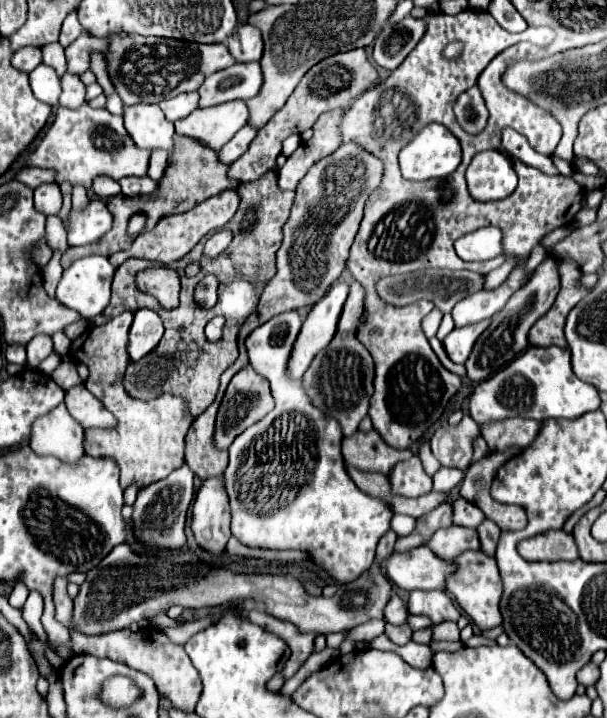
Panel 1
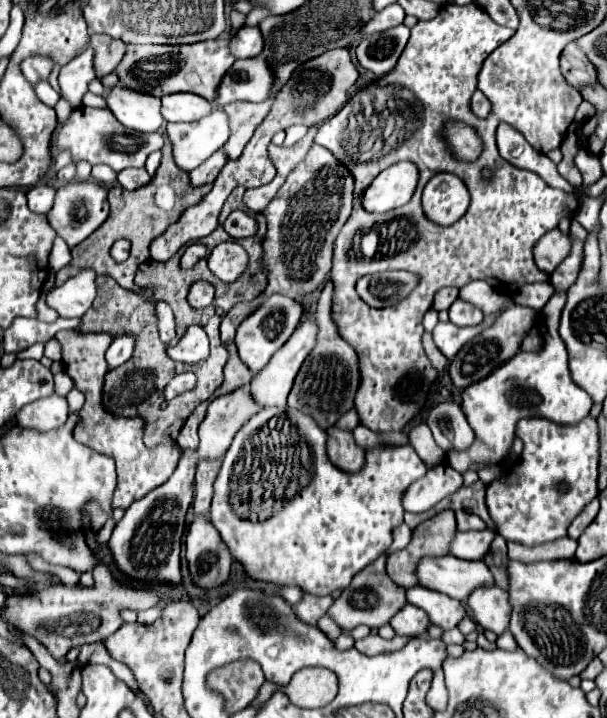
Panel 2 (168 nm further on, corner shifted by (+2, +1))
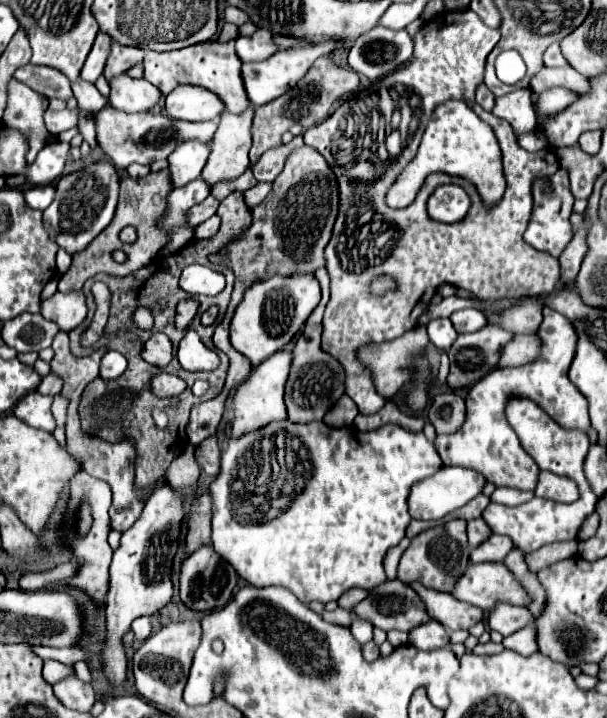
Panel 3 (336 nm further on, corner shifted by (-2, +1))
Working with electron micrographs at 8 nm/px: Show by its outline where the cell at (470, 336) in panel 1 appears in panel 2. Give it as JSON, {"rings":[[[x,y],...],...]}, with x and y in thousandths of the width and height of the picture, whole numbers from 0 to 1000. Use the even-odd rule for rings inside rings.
{"rings":[[[819,437],[799,440],[799,448],[792,454],[783,454],[783,457],[756,457],[756,454],[750,454],[743,448],[720,448],[720,454],[710,462],[713,465],[713,476],[730,490],[730,496],[736,501],[746,501],[746,496],[756,490],[756,485],[769,474],[776,474],[783,465],[789,465],[796,457],[812,451],[815,443],[819,443]]]}

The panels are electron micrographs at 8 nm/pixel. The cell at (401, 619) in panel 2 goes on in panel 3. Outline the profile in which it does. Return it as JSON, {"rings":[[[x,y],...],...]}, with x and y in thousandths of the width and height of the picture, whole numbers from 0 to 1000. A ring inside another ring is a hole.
{"rings":[[[707,864],[700,869],[684,872],[674,880],[674,897],[687,900],[694,905],[727,903],[727,900],[740,897],[740,880],[720,864]]]}

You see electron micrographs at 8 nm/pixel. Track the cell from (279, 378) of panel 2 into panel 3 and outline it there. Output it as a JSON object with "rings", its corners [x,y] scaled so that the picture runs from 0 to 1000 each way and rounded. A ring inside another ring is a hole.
{"rings":[[[466,485],[463,490],[453,490],[443,501],[430,504],[417,521],[390,540],[384,552],[384,582],[381,582],[381,607],[404,604],[410,599],[423,599],[437,593],[440,588],[450,585],[466,585],[473,582],[473,568],[466,560],[470,552],[470,535],[479,518],[479,504],[483,504],[483,487]]]}

